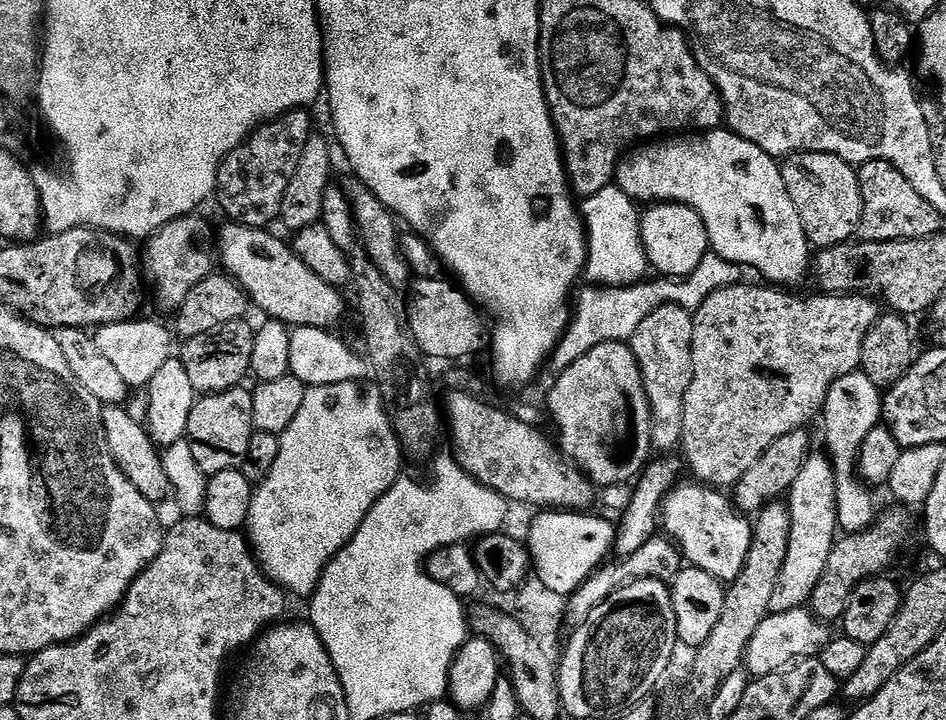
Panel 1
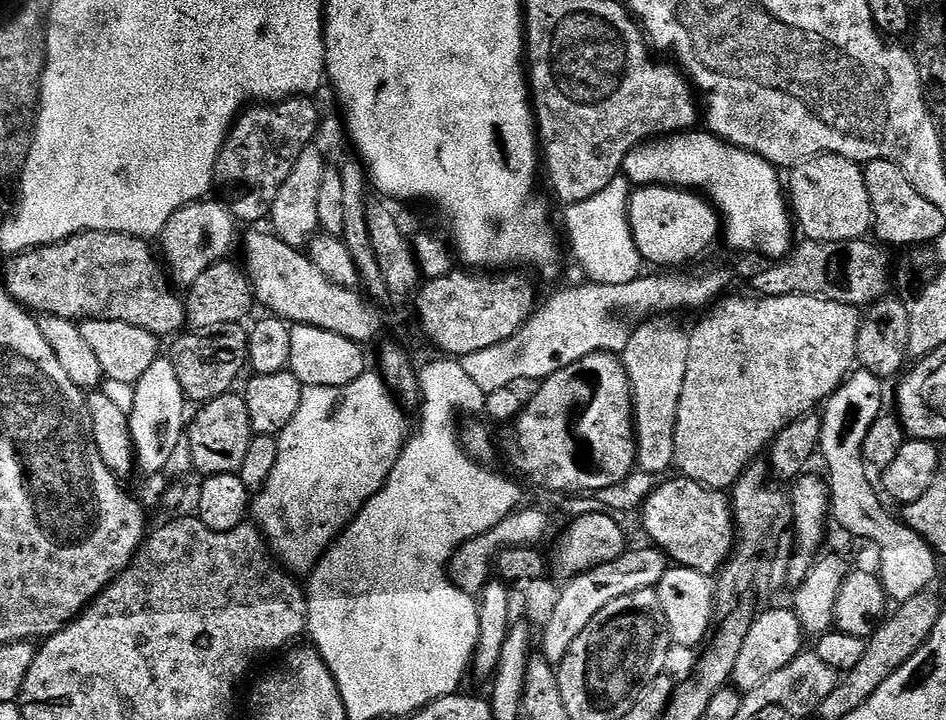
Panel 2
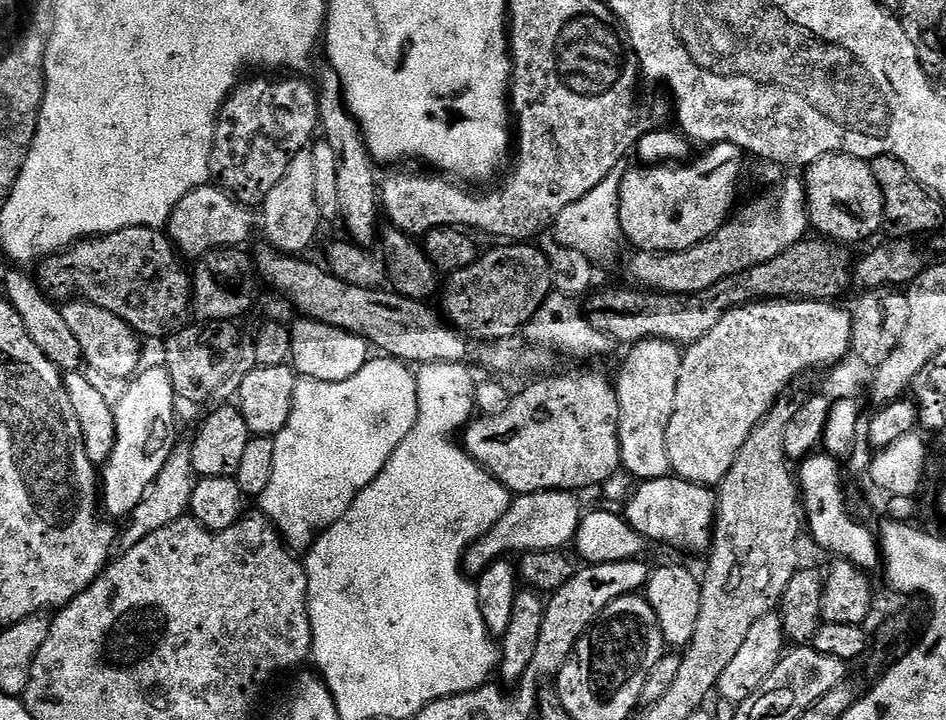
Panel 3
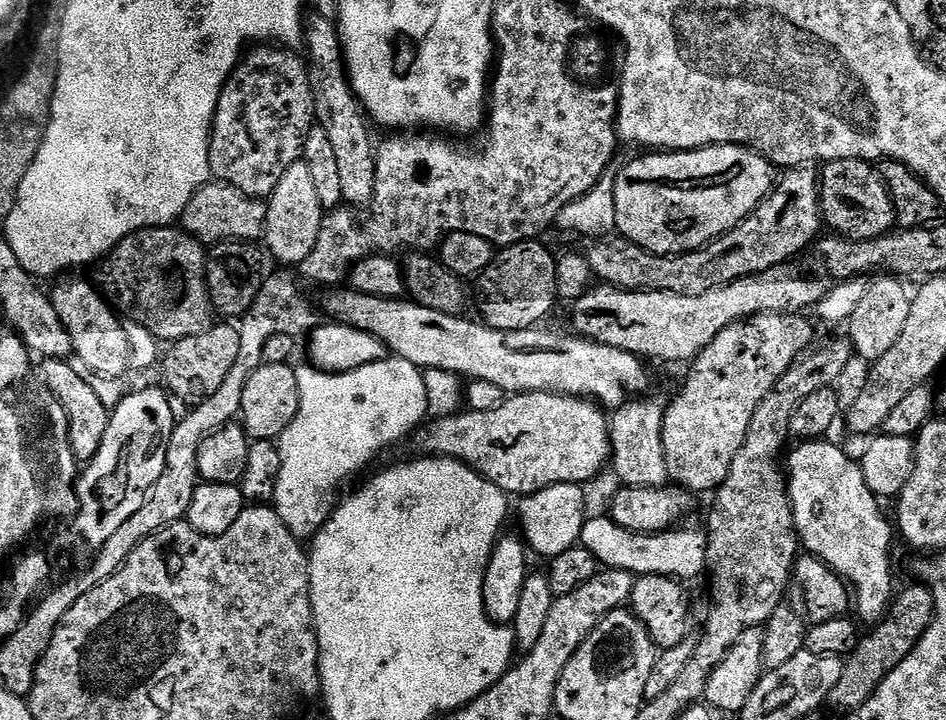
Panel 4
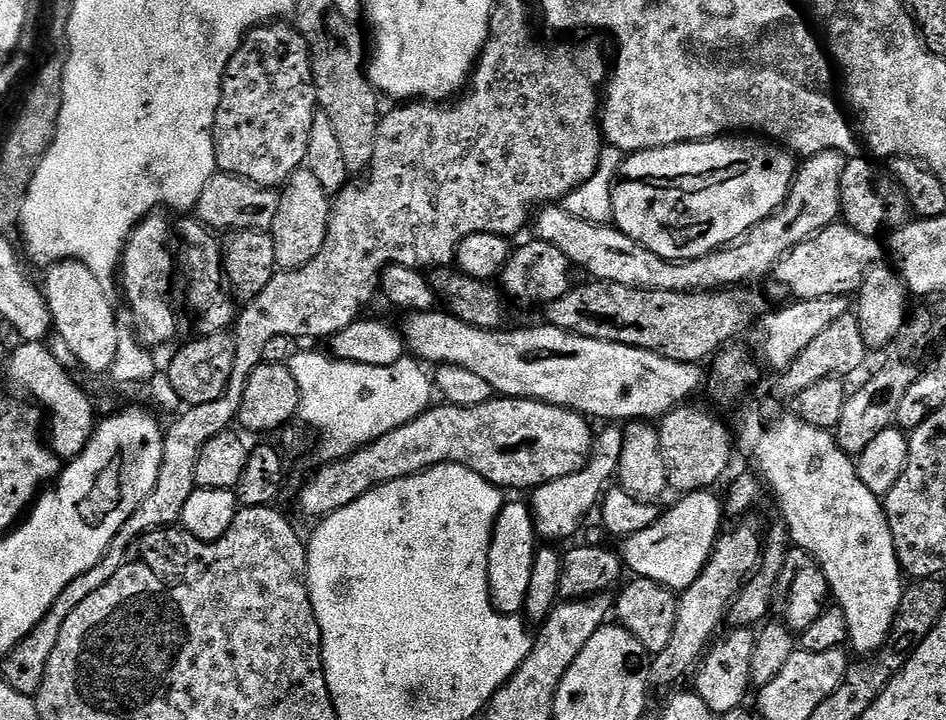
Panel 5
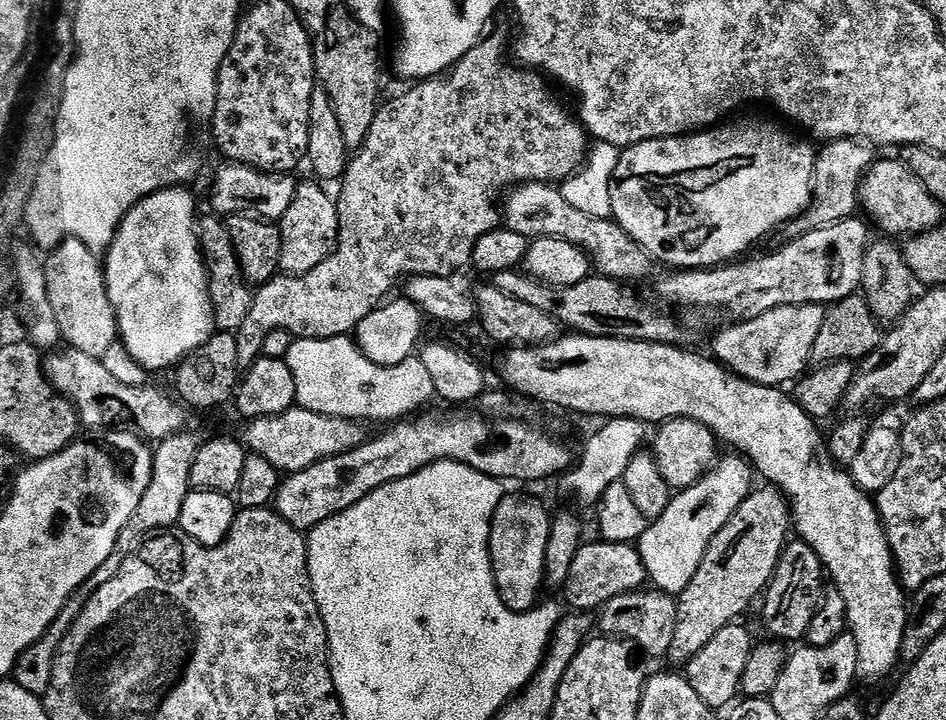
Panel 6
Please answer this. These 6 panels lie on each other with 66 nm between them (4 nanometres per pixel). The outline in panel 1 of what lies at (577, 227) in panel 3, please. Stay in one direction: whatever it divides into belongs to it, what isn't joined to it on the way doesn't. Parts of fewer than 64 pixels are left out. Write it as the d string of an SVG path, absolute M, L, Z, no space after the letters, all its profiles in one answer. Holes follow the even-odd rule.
M615 182L607 184L605 188L598 190L598 194L583 197L582 215L584 217L584 230L588 233L586 276L587 279L592 279L589 281L593 285L620 288L624 285L637 284L649 275L650 265L648 263L648 255L644 252L644 243L642 242L642 234L640 233L642 212L638 207L637 201L631 200L620 189L619 184Z

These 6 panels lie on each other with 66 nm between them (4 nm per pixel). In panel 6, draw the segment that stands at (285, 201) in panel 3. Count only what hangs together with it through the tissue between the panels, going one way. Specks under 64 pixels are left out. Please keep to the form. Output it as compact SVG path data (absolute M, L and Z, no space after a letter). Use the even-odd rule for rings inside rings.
M301 183L297 187L294 202L290 202L290 208L278 221L282 238L279 271L294 277L305 276L332 253L338 240L338 233L342 228L342 217L338 211L337 201L333 197L331 200L320 189L323 187L319 183L311 183Z

